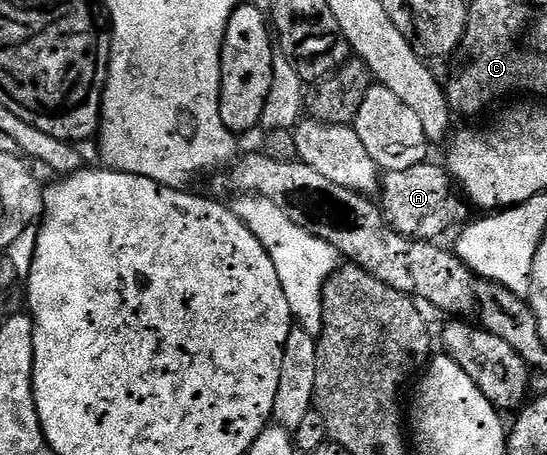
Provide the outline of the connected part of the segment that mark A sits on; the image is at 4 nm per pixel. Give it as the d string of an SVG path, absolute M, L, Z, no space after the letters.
M432 163L410 166L406 170L385 171L379 183L378 205L384 222L411 240L439 241L439 236L450 231L460 220L461 201L454 191L453 181L441 165L439 168Z

